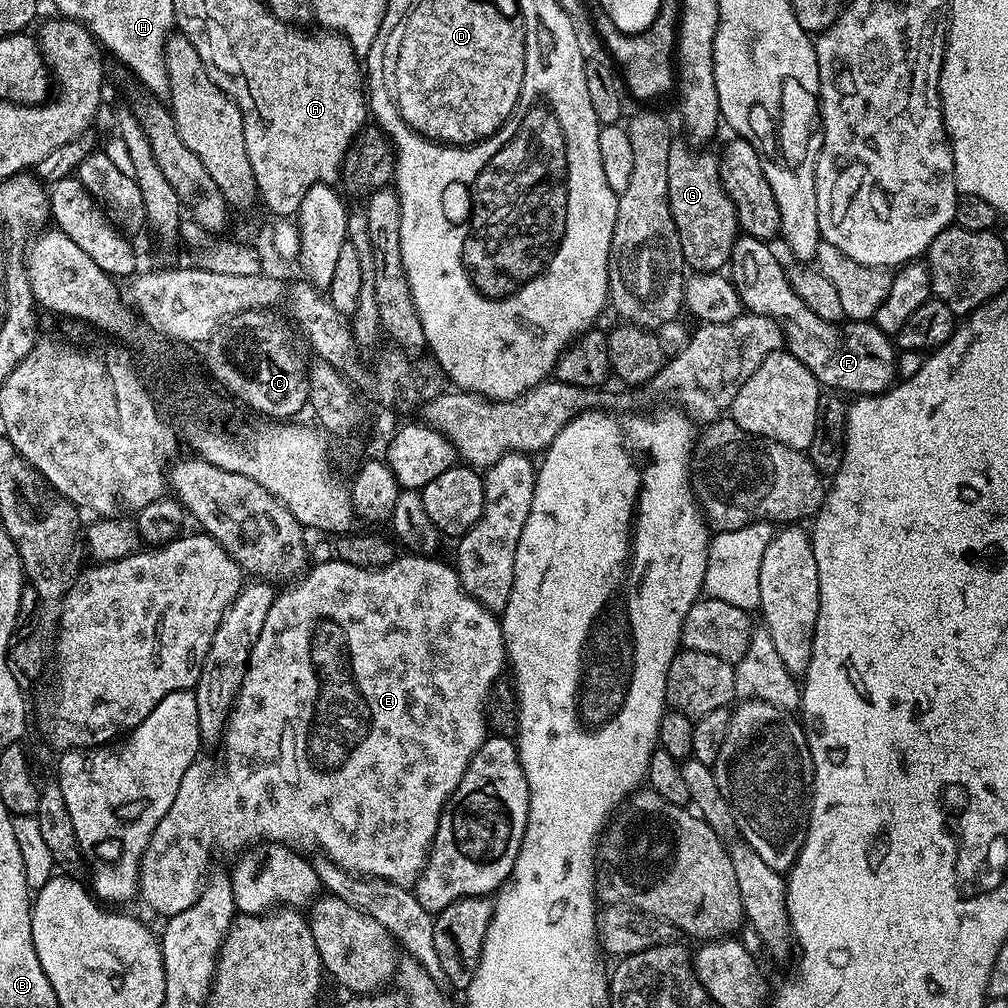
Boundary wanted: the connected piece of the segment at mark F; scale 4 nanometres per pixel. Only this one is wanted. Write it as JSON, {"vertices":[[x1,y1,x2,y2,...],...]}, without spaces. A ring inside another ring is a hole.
{"vertices":[[737,235,730,261,730,279,736,285,748,312,770,318,784,333,786,351,825,389,835,390,840,394,856,396,877,396,886,392,897,379,897,349,893,341,875,322,867,320,848,320,841,324,831,324,802,302,794,294,788,281,786,268,780,265,778,257,772,253,773,245,767,240,753,236]]}

